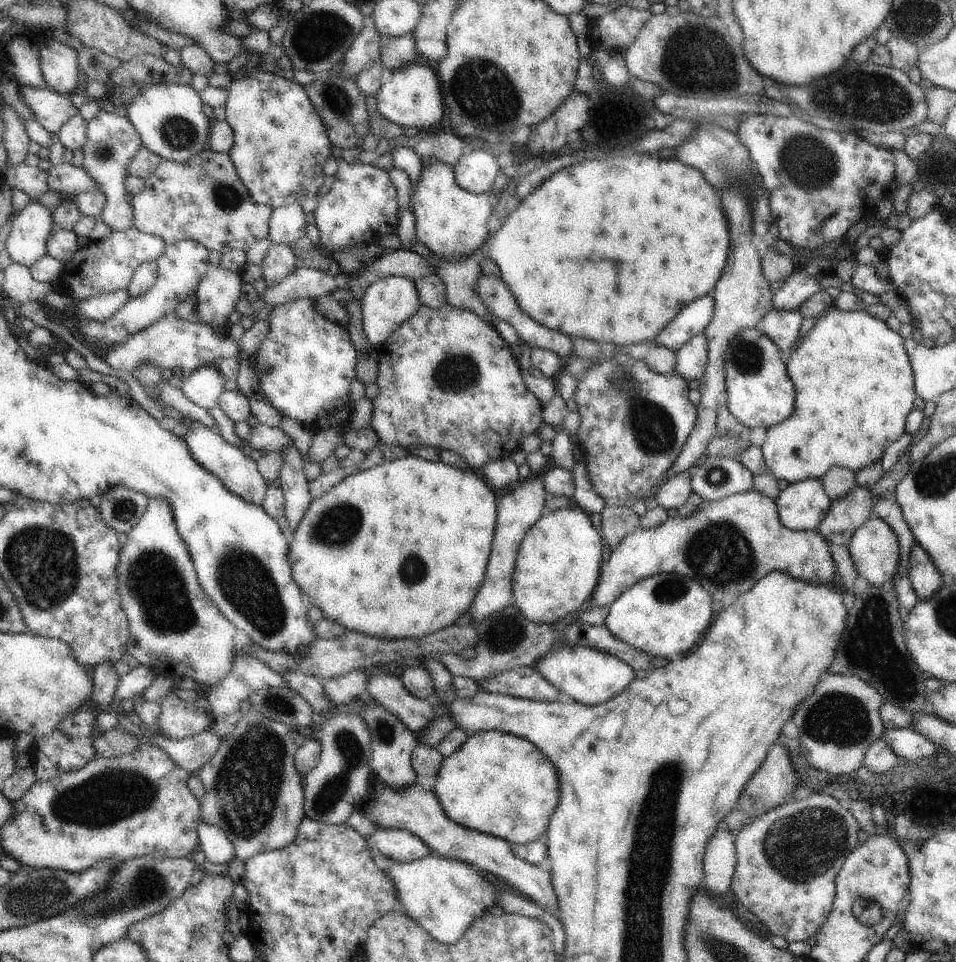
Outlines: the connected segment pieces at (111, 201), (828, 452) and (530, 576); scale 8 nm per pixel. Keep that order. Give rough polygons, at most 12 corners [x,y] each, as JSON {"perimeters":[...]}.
{"perimeters":[[[128,117],[87,121],[83,168],[107,199],[100,219],[134,228],[128,163],[142,144]],[[835,308],[793,350],[765,465],[883,461],[916,400],[899,333]],[[574,502],[524,536],[517,609],[537,625],[583,610],[604,540]]]}

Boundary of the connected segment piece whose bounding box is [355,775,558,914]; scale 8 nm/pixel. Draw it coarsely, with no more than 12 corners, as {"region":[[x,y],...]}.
{"region":[[371,778],[356,806],[430,854],[494,874],[557,914],[551,875],[445,814],[419,783]]}

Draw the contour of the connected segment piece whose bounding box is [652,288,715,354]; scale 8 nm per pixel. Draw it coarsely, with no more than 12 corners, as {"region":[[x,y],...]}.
{"region":[[713,291],[685,306],[652,341],[675,354],[705,332]]}

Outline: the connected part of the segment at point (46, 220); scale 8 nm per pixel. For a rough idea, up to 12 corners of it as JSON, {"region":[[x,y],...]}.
{"region":[[30,202],[13,219],[11,260],[30,268],[47,254],[53,212]]}

